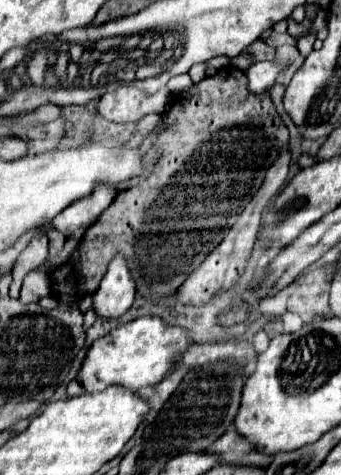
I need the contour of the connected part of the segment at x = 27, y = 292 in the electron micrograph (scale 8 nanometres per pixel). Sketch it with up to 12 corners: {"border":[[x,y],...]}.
{"border":[[31,270],[23,280],[19,300],[39,302],[51,294],[49,274]]}

